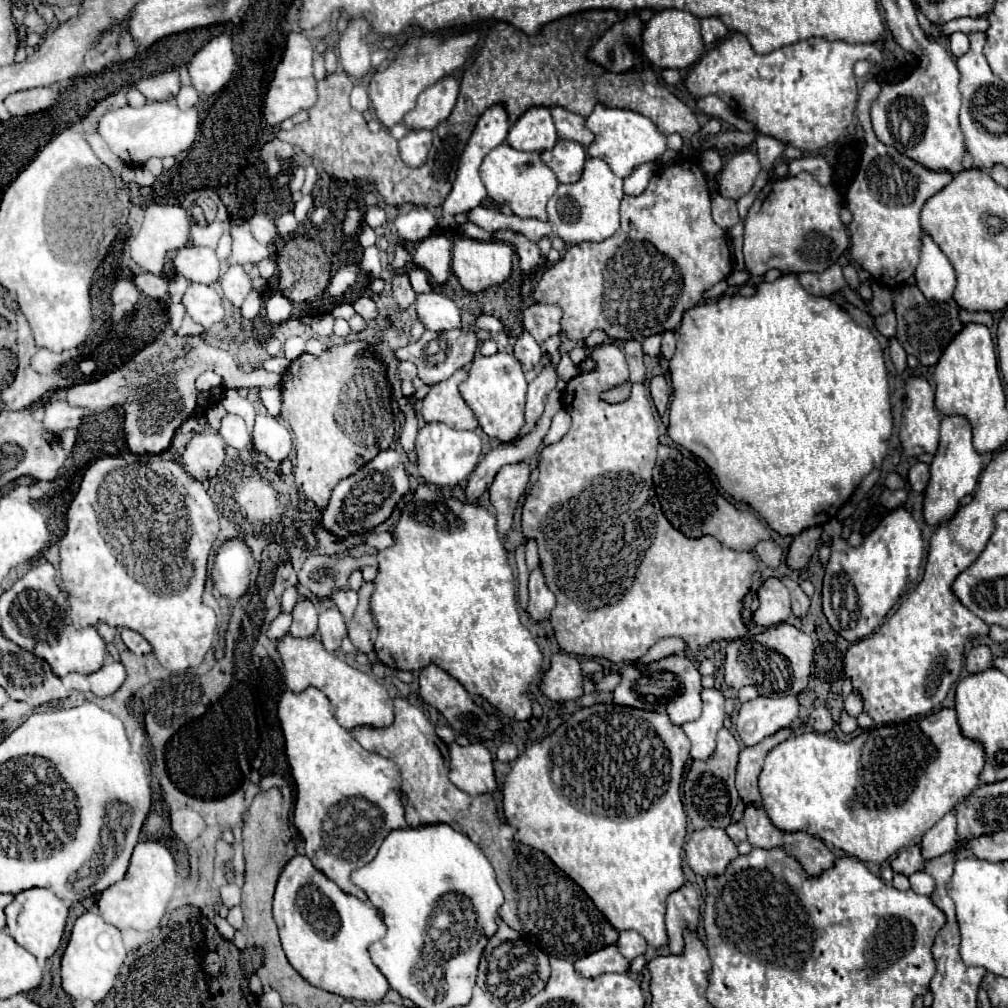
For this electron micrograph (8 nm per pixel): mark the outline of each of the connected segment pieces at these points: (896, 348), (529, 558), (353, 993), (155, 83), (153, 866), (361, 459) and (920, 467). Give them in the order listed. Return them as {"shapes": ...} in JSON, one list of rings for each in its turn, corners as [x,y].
{"shapes":[[[[891,339],[891,343],[889,343],[889,355],[891,355],[891,361],[893,361],[893,365],[897,367],[897,371],[903,371],[905,367],[907,367],[907,363],[905,363],[905,351],[903,351],[903,347],[897,343],[897,339]]],[[[527,541],[527,549],[525,549],[525,561],[529,571],[533,571],[539,565],[539,557],[537,557],[537,545],[535,541]]],[[[295,855],[277,881],[273,917],[279,927],[283,951],[305,981],[345,999],[369,1003],[383,999],[389,983],[369,959],[367,947],[381,939],[387,929],[371,901],[359,901],[343,893],[331,879],[315,869],[309,857]]],[[[169,69],[163,73],[133,81],[133,87],[139,89],[149,101],[167,101],[177,95],[181,83],[179,83],[179,73]]],[[[157,841],[137,843],[125,879],[107,887],[99,895],[97,907],[101,917],[109,925],[115,925],[117,929],[153,931],[155,927],[159,927],[175,887],[177,887],[177,865],[167,847]]],[[[347,341],[327,347],[319,357],[305,353],[291,361],[281,381],[281,393],[281,417],[297,435],[297,489],[323,509],[329,503],[333,487],[341,479],[357,473],[357,469],[379,453],[381,447],[377,441],[383,441],[383,449],[393,443],[395,417],[391,411],[387,367],[371,345]]],[[[919,461],[915,465],[911,465],[911,469],[909,469],[909,485],[911,485],[911,489],[923,493],[925,487],[927,487],[927,481],[929,481],[929,465],[919,463]]]]}

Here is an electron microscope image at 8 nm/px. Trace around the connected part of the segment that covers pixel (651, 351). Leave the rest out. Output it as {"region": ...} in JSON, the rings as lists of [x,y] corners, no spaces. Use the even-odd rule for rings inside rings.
{"region":[[[651,335],[643,341],[643,353],[649,355],[649,357],[657,357],[659,347],[661,347],[661,335]]]}

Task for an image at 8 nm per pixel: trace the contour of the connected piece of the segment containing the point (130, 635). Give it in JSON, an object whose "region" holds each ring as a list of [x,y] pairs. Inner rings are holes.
{"region":[[[121,629],[121,639],[127,645],[127,649],[135,655],[149,655],[151,653],[149,641],[131,629]]]}

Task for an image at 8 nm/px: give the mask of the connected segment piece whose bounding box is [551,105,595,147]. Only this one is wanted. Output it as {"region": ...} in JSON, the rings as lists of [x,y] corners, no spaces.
{"region":[[[557,105],[551,107],[551,117],[555,121],[559,139],[573,139],[573,141],[581,143],[583,147],[587,147],[587,145],[591,145],[591,141],[595,141],[595,135],[585,125],[585,117],[571,113],[565,107],[557,107]]]}

